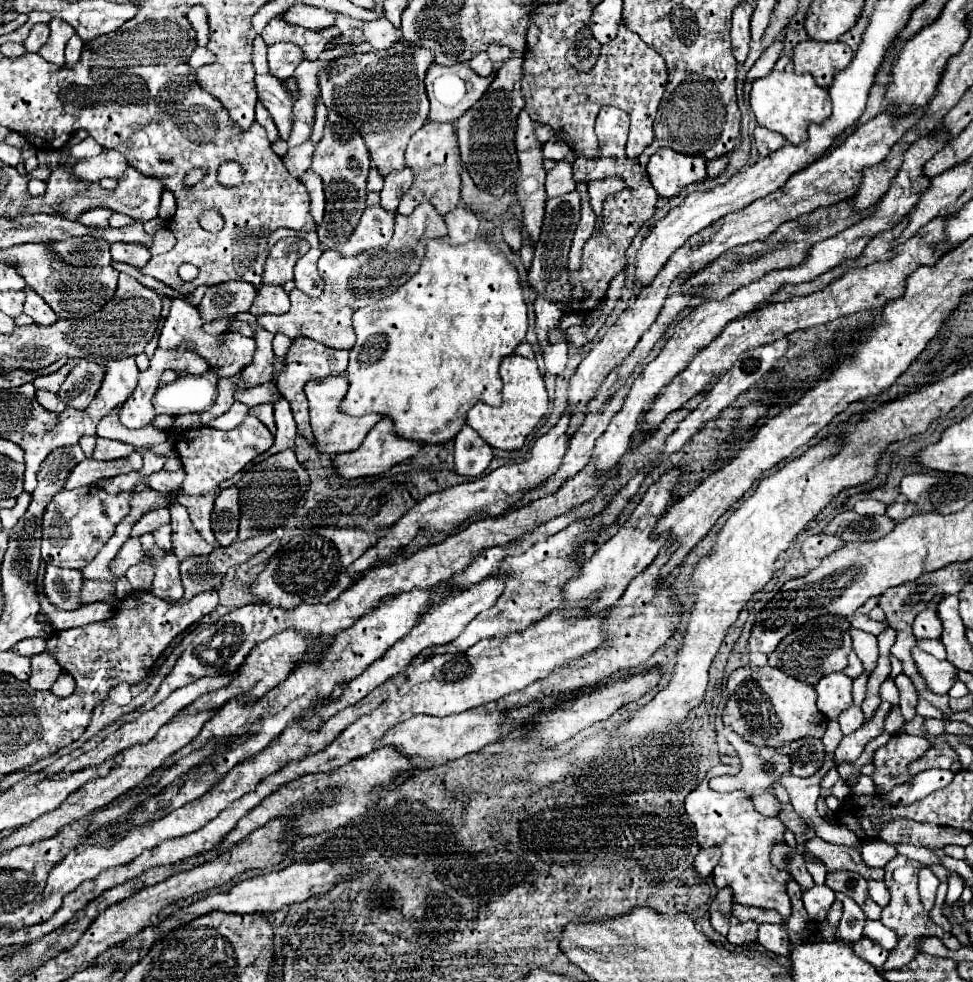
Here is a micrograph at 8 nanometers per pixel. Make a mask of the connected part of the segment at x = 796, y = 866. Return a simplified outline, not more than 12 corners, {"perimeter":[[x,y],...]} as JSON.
{"perimeter":[[775,843],[771,861],[787,869],[807,889],[813,885],[805,855],[787,843]]}

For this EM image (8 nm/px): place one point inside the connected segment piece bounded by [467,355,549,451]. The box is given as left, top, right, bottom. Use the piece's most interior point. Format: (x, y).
(525, 401)

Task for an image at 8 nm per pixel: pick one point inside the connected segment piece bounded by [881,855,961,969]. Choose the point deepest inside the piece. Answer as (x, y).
(905, 913)

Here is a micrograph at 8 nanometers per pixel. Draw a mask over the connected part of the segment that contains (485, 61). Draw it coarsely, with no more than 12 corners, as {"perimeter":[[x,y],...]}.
{"perimeter":[[485,51],[469,61],[477,75],[489,77],[493,63]]}

